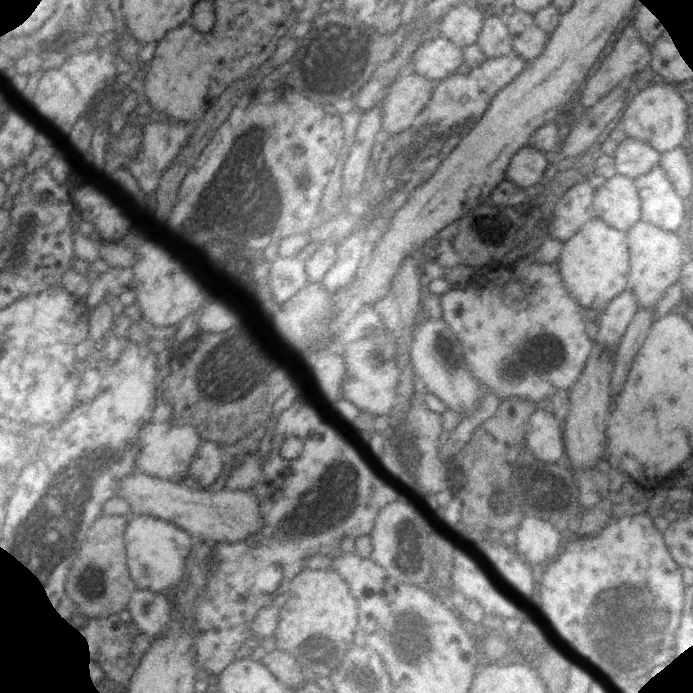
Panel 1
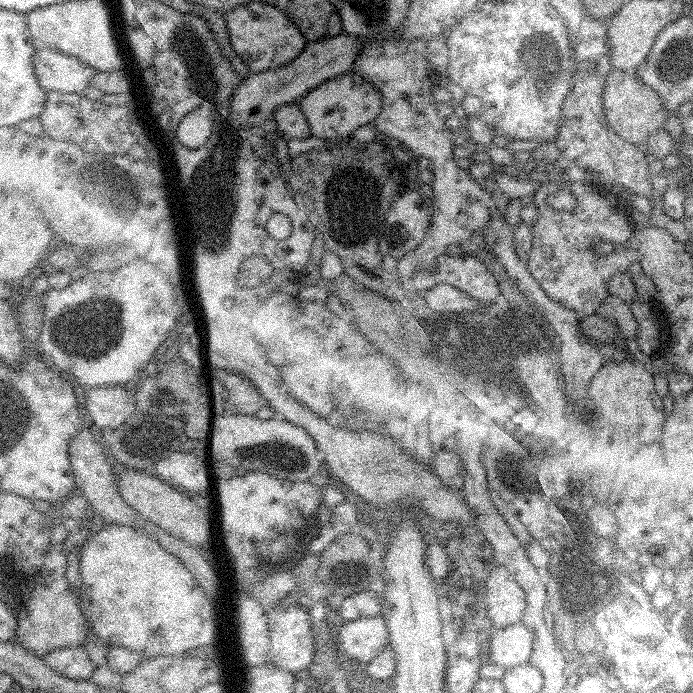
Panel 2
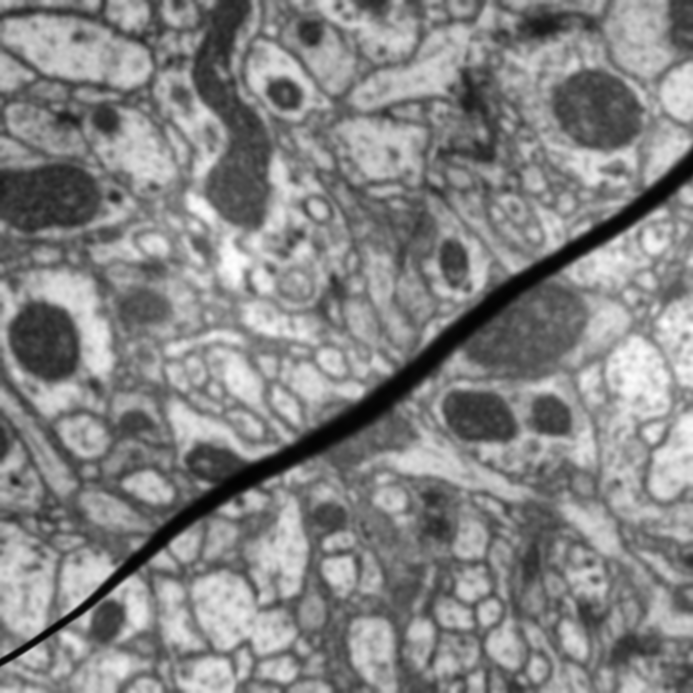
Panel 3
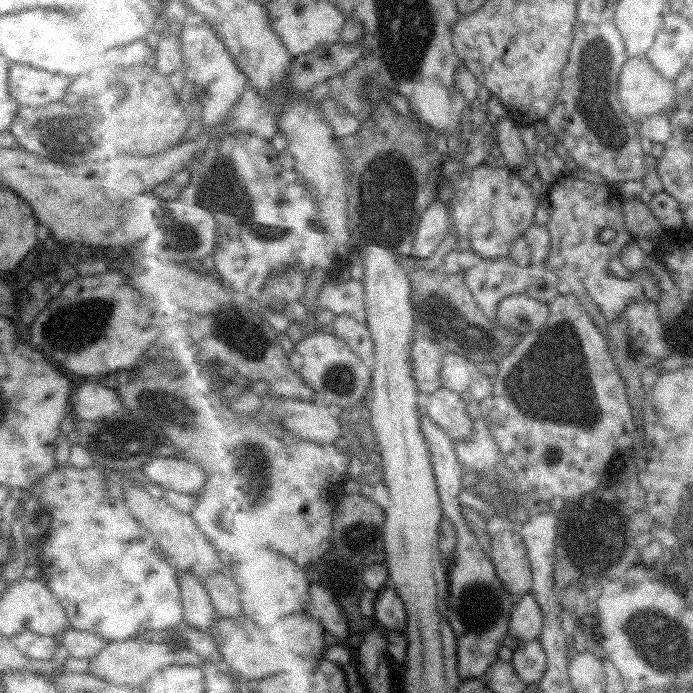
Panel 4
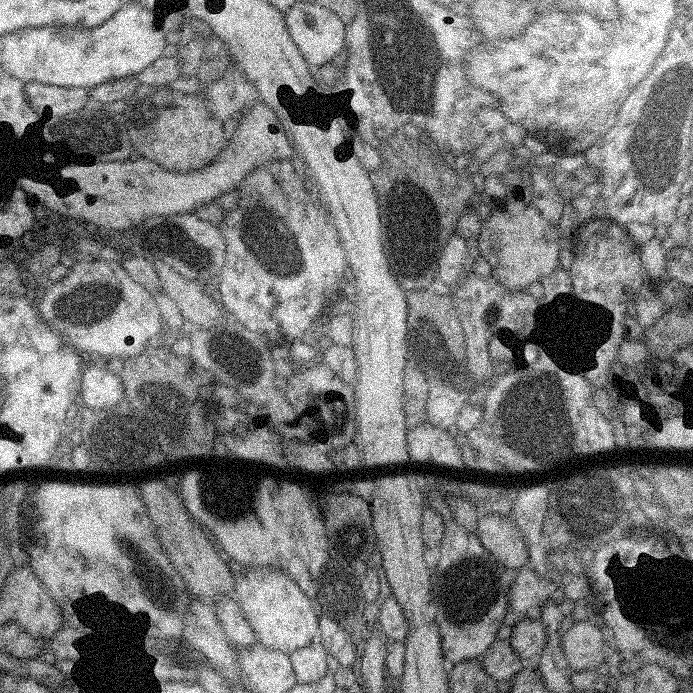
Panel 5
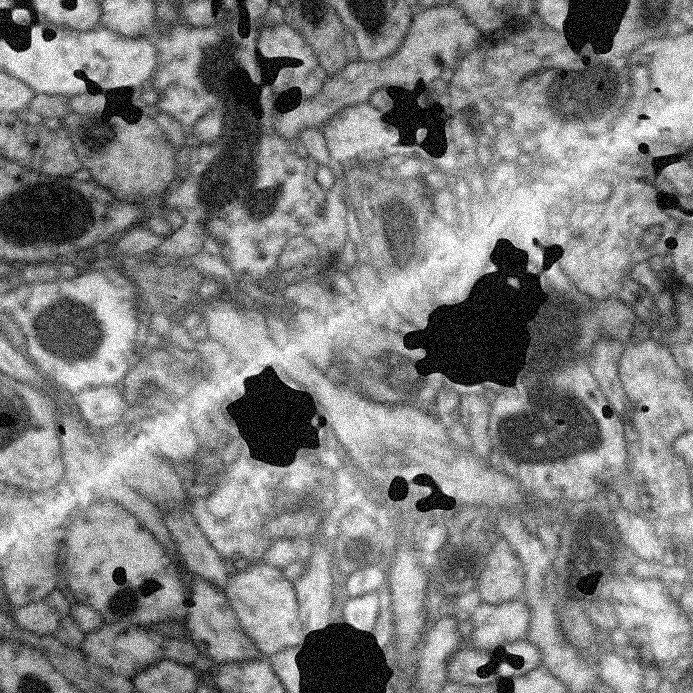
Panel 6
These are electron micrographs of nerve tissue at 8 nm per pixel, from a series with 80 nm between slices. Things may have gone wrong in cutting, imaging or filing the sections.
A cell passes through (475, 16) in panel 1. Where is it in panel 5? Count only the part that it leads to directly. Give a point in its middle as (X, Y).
(529, 639)

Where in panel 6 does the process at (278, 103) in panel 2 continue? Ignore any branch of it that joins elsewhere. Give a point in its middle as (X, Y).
(436, 39)

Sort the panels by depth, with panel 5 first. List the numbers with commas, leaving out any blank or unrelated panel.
5, 4, 1, 2, 6, 3

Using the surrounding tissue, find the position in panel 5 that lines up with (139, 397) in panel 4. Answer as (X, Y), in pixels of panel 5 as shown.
(135, 386)

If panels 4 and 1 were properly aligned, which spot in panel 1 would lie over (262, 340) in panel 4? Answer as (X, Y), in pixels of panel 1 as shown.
(398, 435)

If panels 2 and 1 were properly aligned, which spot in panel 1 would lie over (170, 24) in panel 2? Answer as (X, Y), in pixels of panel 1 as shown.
(209, 634)

